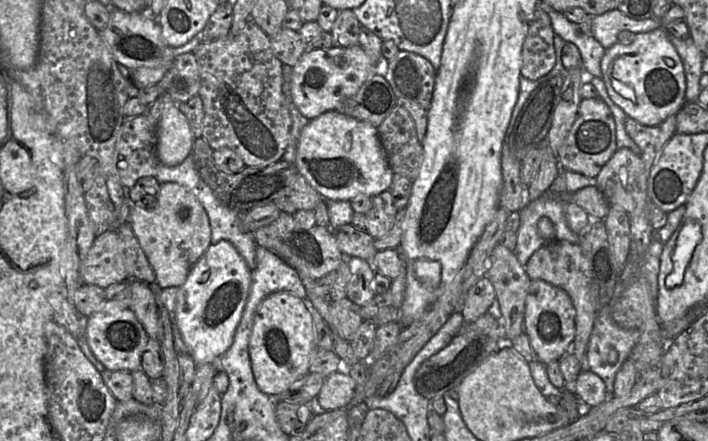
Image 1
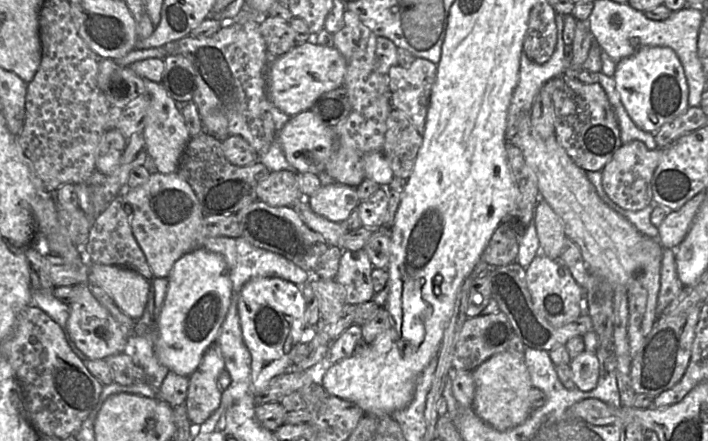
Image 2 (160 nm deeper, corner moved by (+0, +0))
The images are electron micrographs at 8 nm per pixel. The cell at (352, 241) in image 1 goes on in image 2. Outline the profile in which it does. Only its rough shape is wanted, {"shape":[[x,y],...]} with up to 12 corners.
{"shape":[[305,195],[292,208],[328,246],[349,231],[313,212]]}

